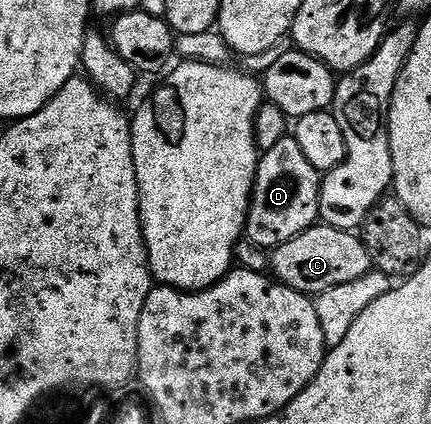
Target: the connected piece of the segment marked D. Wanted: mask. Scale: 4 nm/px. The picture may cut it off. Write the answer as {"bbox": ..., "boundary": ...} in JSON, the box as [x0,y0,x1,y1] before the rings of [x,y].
{"bbox":[245,136,322,248],"boundary":[[[286,136],[275,144],[275,148],[264,151],[257,163],[257,175],[253,180],[253,195],[249,201],[249,215],[245,220],[246,239],[250,238],[257,246],[276,248],[289,242],[304,230],[310,230],[318,221],[321,212],[321,179],[322,175],[303,156],[299,144],[291,136]]]}

